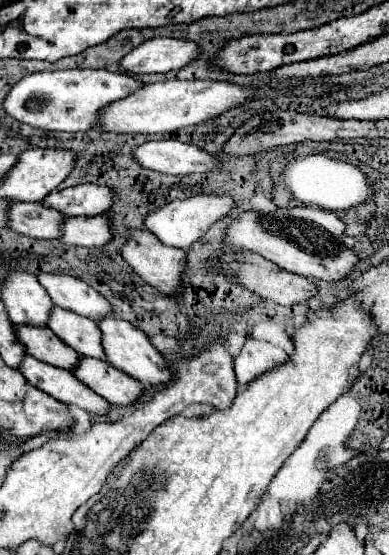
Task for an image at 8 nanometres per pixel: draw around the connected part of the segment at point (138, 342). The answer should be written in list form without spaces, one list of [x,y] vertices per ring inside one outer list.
[[[105,316],[101,320],[97,320],[99,330],[103,334],[103,350],[105,350],[105,358],[111,366],[119,368],[121,372],[129,374],[131,378],[143,382],[143,384],[163,384],[171,378],[171,370],[165,362],[165,358],[157,352],[157,348],[153,348],[153,344],[149,342],[149,338],[137,330],[133,324],[129,324],[127,320],[115,318],[115,316]]]

